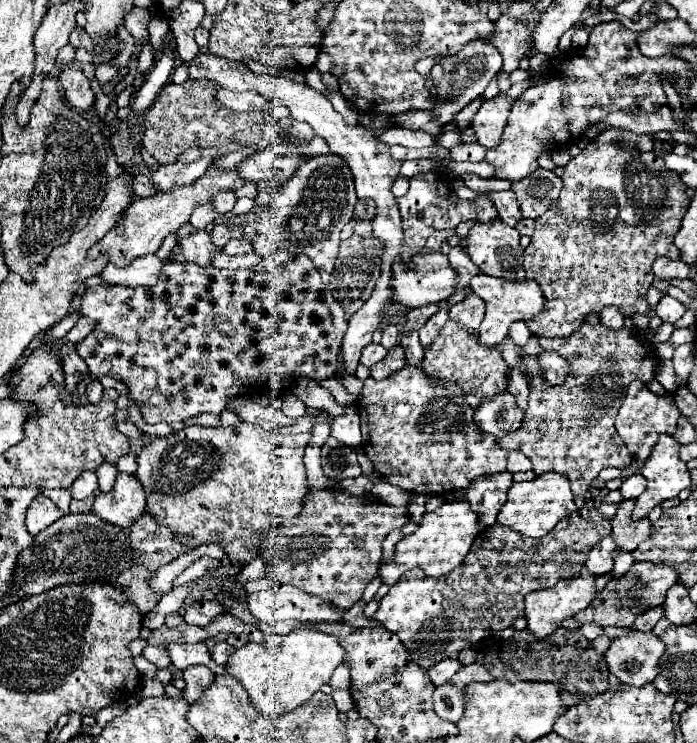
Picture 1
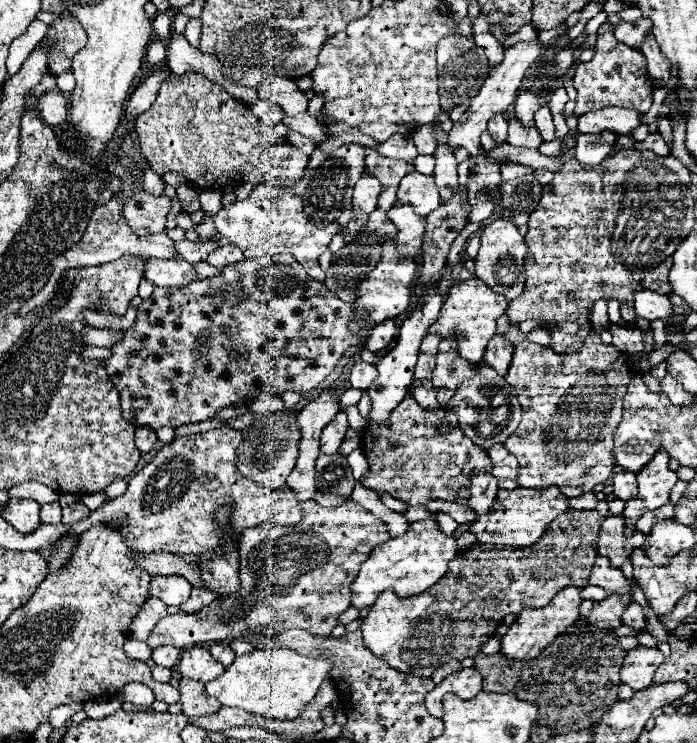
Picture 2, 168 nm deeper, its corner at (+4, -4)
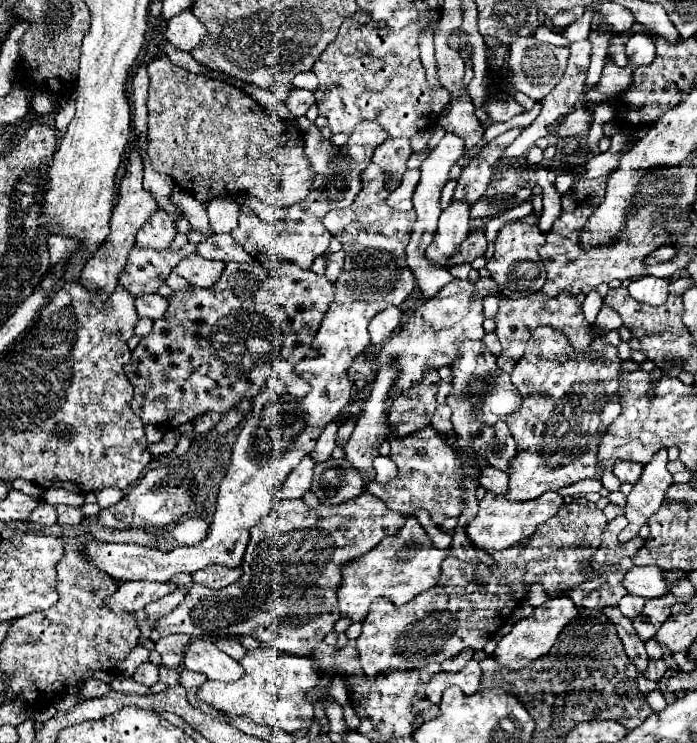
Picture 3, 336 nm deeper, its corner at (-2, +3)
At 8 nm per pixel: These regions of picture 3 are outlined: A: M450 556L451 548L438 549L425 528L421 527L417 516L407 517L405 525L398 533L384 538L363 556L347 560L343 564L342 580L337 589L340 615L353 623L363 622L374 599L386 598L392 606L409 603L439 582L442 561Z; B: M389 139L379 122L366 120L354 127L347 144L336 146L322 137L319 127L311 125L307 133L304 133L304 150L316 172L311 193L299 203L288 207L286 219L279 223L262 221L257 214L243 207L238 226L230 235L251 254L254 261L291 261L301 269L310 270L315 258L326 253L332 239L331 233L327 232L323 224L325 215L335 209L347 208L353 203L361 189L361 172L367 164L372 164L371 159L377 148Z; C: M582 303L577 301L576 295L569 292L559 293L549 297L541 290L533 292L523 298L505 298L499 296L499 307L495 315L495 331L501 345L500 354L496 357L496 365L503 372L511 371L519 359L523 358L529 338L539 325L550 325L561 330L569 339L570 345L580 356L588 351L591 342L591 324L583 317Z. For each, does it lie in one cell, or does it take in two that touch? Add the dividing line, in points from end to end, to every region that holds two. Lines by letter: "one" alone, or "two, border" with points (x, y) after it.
A: one
B: one
C: one

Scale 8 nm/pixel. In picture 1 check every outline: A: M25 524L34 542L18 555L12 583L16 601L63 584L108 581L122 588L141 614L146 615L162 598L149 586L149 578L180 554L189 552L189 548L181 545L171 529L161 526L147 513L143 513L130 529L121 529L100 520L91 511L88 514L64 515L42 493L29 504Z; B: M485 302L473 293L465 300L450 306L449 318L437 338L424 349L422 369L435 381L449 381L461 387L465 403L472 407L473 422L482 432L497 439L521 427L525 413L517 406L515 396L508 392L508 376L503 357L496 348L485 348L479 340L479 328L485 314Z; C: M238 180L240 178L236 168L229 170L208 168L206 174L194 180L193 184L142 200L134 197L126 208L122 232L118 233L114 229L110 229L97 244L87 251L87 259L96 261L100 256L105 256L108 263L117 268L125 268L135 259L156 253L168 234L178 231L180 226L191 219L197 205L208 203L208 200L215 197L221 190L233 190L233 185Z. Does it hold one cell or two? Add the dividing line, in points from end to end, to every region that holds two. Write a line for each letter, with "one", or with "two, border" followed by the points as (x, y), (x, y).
A: two, border (64, 515), (61, 515), (34, 537)
B: two, border (506, 391), (489, 398), (484, 398), (473, 409)
C: one

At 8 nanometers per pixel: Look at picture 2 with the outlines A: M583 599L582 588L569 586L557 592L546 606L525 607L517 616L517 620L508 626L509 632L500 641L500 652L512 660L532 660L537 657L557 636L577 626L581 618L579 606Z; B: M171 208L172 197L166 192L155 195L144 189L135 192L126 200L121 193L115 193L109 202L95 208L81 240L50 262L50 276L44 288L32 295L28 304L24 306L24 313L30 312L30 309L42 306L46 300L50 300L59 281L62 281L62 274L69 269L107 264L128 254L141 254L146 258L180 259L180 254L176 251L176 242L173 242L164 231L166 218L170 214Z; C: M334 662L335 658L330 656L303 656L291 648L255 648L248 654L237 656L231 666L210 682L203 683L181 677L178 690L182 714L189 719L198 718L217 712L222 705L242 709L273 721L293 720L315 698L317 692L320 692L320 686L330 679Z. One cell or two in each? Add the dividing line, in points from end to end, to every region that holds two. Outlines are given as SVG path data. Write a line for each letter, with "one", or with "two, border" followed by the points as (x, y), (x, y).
A: one
B: two, border (125, 200), (122, 213), (128, 225), (138, 235), (163, 231)
C: two, border (205, 683), (204, 691), (221, 704)

